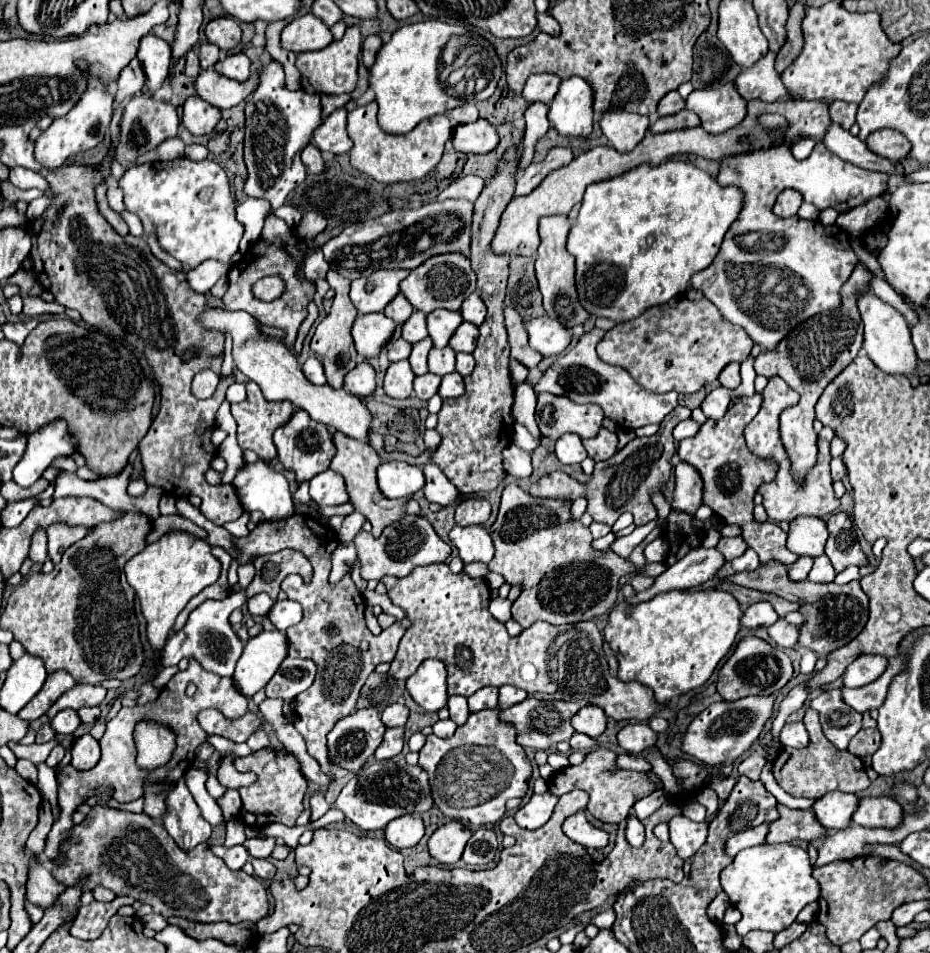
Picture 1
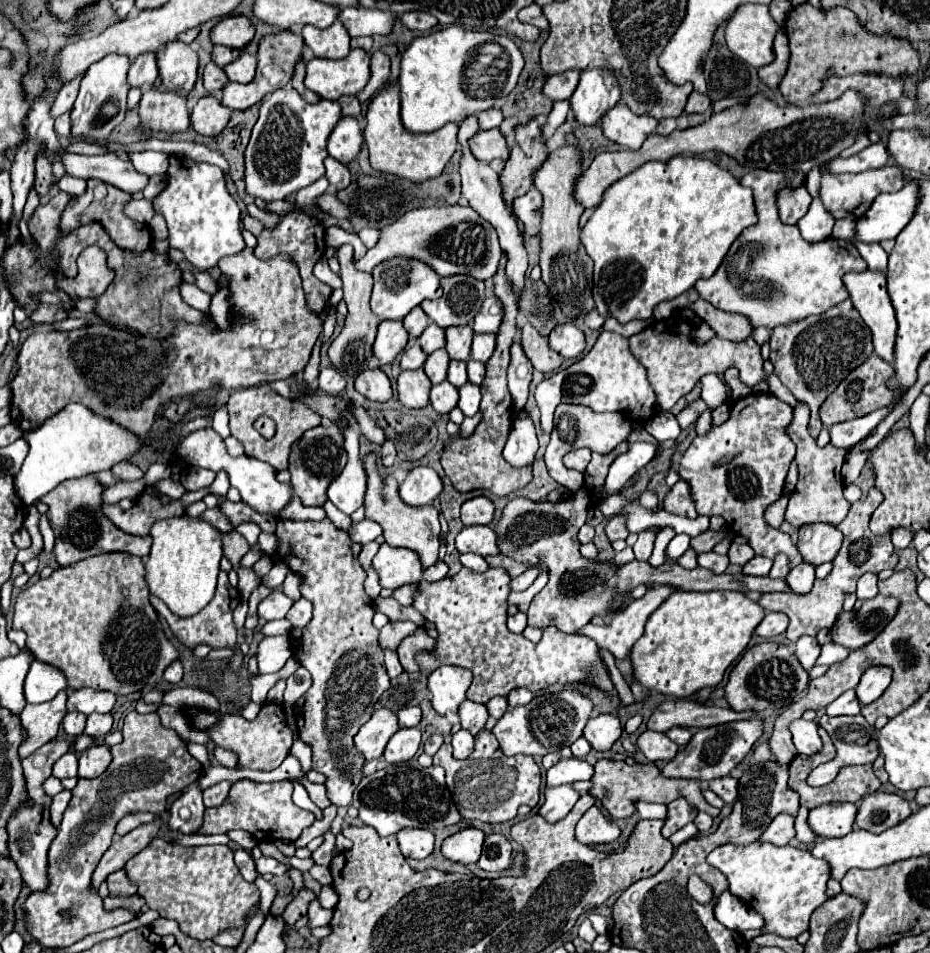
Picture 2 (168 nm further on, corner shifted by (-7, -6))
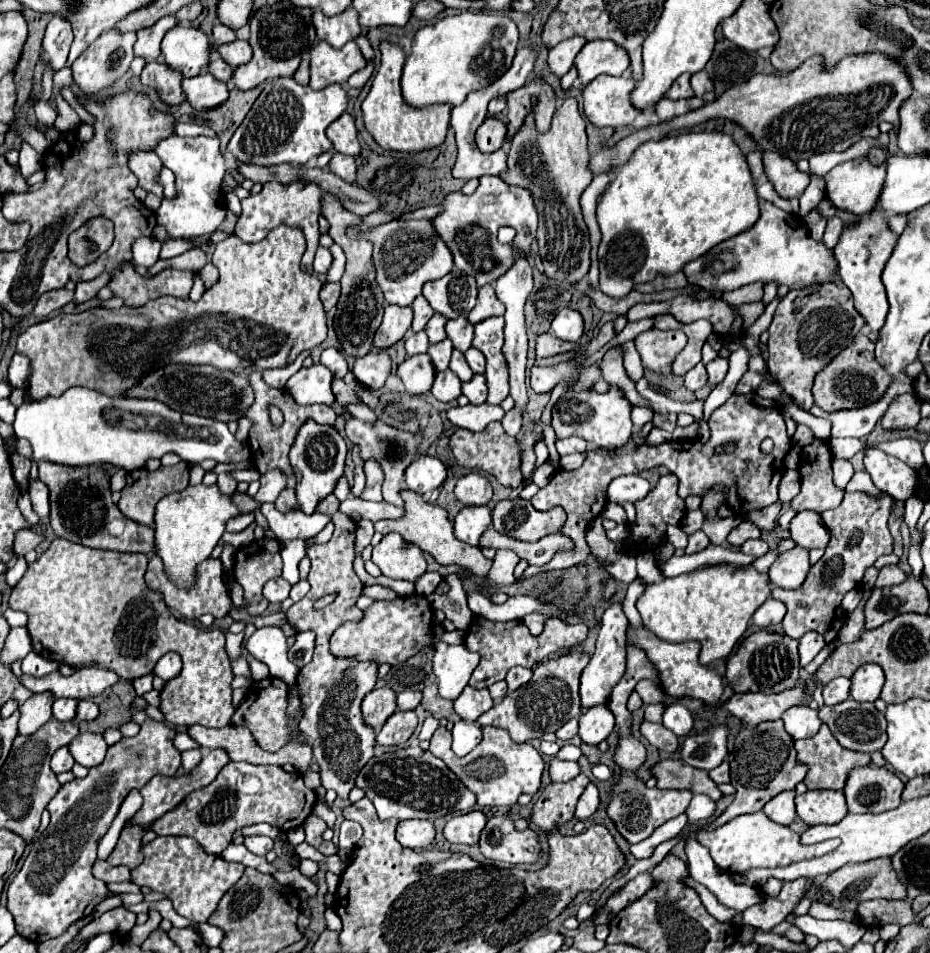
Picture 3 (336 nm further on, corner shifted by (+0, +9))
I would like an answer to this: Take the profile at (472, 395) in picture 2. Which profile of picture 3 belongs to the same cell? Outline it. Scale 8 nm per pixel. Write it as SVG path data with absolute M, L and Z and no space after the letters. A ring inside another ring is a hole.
M474 374L470 382L462 384L462 394L470 400L470 404L482 404L486 400L486 378L482 374Z

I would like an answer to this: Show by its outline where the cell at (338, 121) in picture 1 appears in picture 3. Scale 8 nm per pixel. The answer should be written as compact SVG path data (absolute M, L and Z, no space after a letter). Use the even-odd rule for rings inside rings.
M342 114L338 120L334 120L328 126L328 138L332 140L332 146L340 154L358 156L360 154L360 142L354 126L354 118L350 114Z

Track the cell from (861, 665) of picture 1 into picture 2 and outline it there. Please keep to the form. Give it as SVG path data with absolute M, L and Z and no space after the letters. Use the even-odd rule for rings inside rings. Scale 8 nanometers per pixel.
M871 667L863 673L859 685L857 685L857 699L861 705L869 705L875 699L879 699L885 689L891 683L891 671L889 667Z

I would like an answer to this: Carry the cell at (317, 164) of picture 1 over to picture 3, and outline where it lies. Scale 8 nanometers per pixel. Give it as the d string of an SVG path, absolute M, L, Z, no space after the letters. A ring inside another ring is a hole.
M334 152L328 168L330 168L330 172L334 172L336 176L340 176L346 182L354 182L354 178L356 178L356 162L352 156Z

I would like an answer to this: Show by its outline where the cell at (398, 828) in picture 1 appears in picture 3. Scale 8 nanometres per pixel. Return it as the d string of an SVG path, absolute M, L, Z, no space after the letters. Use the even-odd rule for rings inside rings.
M402 820L396 828L396 840L404 848L426 848L434 840L434 826L430 820Z

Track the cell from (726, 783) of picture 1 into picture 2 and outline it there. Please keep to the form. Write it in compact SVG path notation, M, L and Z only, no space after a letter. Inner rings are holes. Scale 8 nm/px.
M721 777L721 779L713 779L709 781L709 789L715 791L725 803L733 803L737 797L737 779L733 777Z

